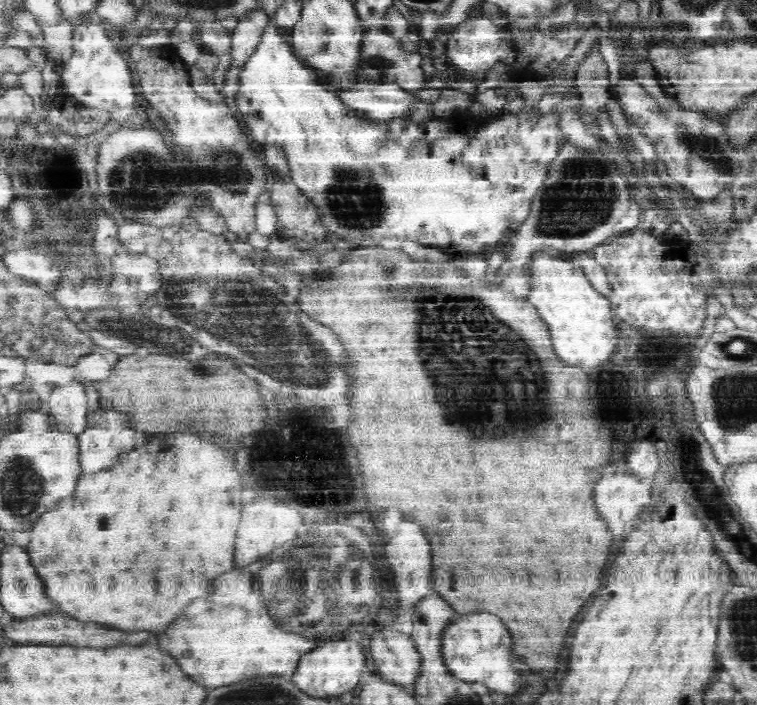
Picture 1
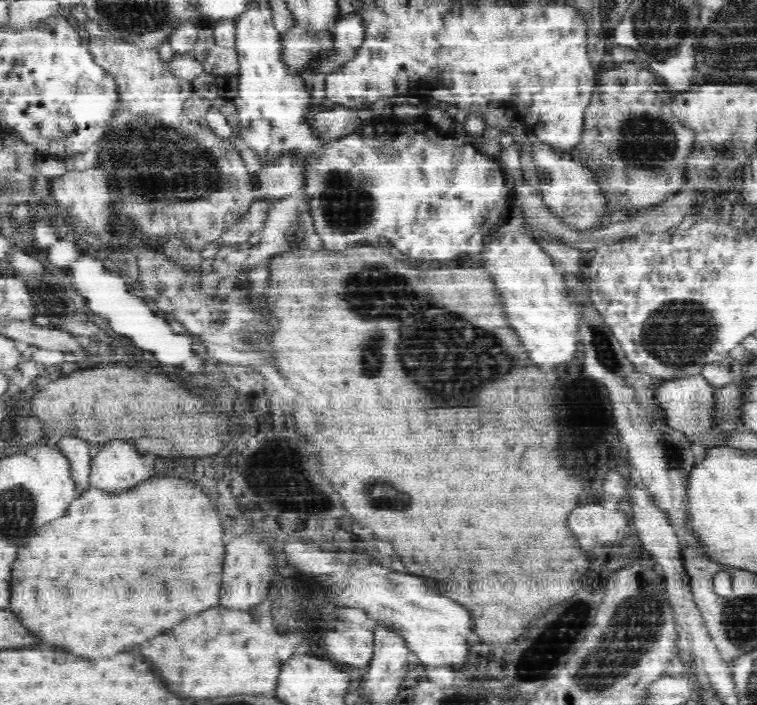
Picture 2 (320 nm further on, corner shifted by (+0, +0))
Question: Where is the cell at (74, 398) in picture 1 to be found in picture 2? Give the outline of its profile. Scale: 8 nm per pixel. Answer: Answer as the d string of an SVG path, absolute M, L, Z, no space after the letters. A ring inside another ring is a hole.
M64 434L59 445L69 458L72 478L76 481L77 491L80 493L89 487L88 472L90 458L93 456L95 445L79 436Z

